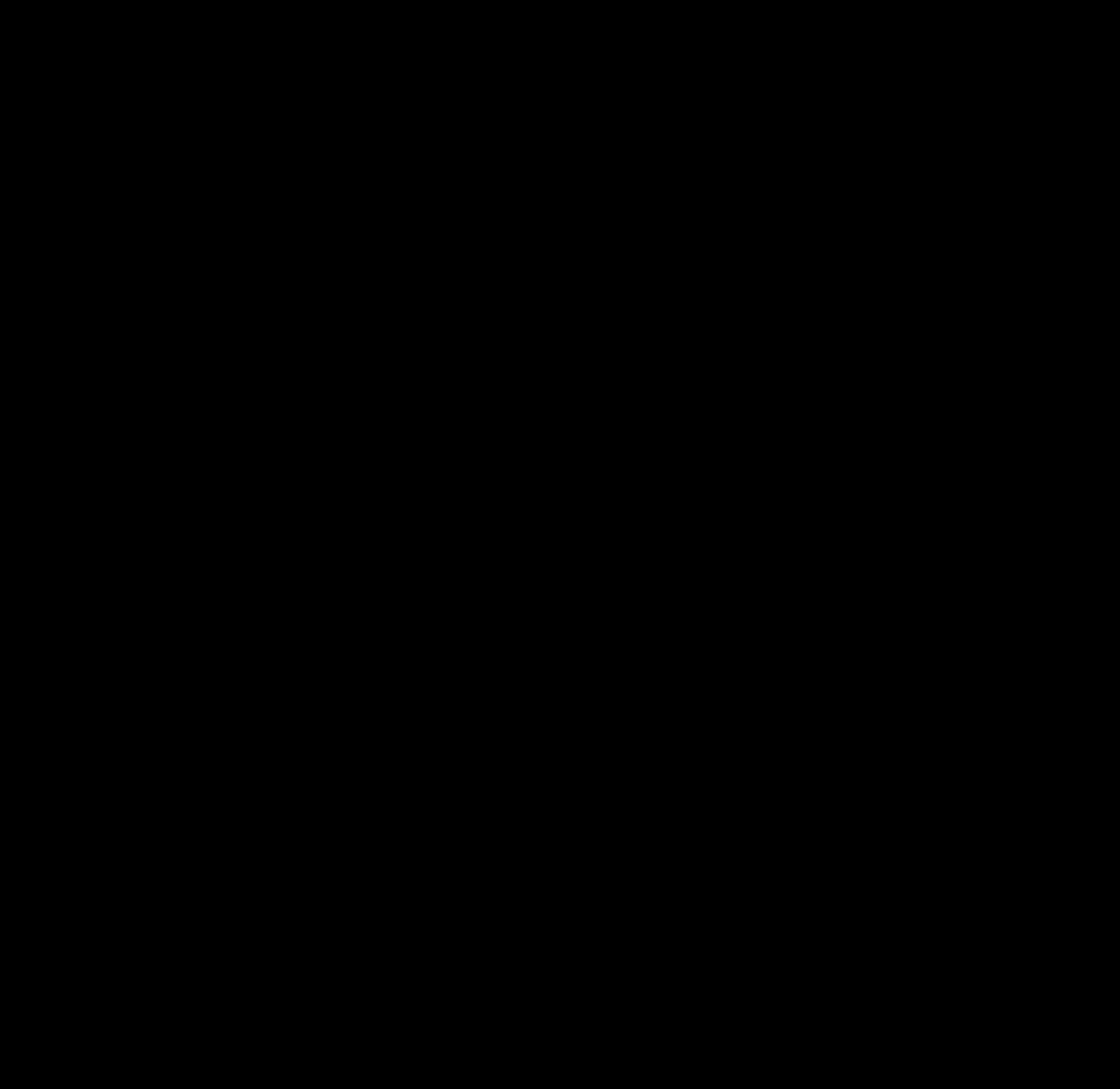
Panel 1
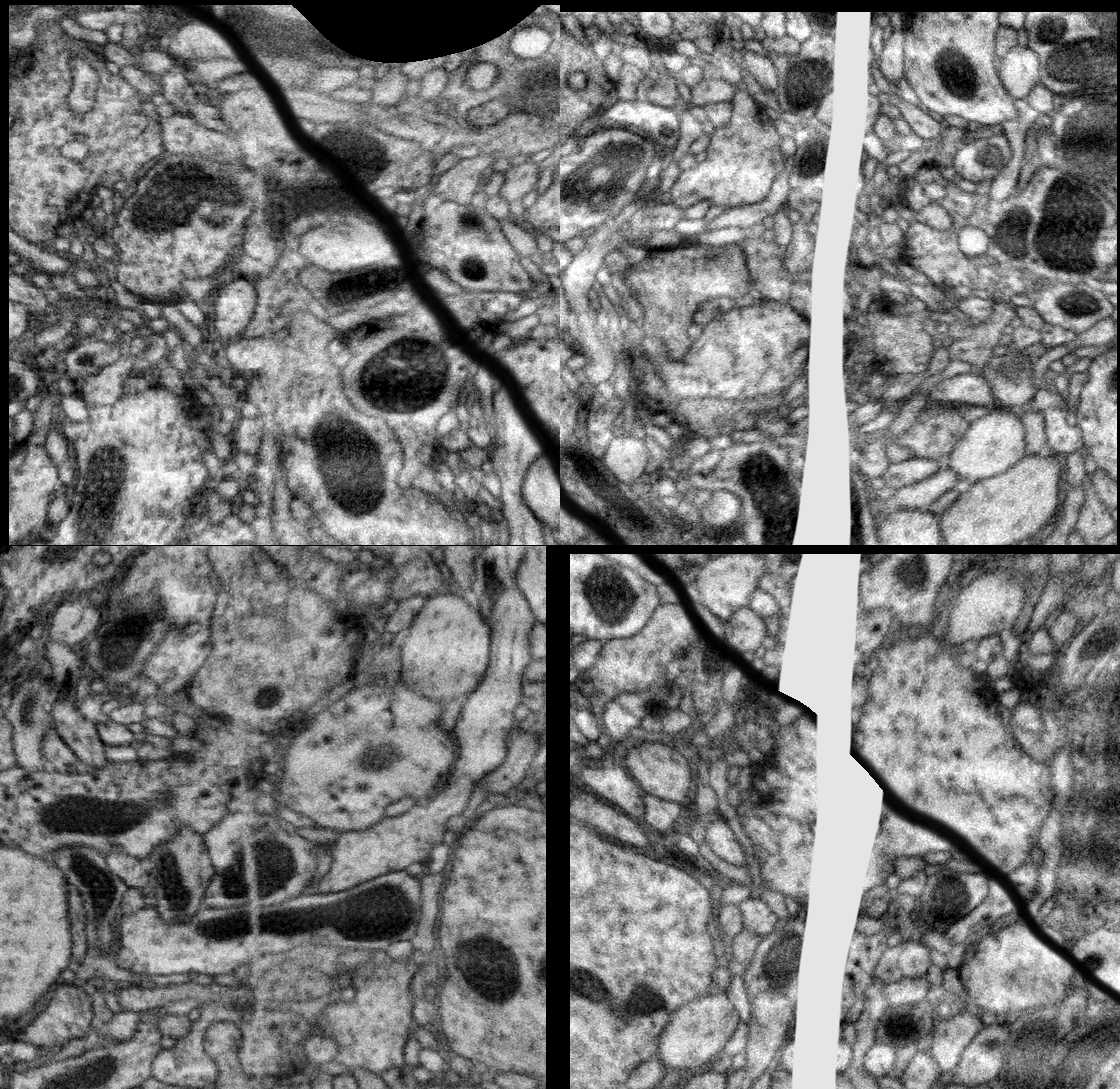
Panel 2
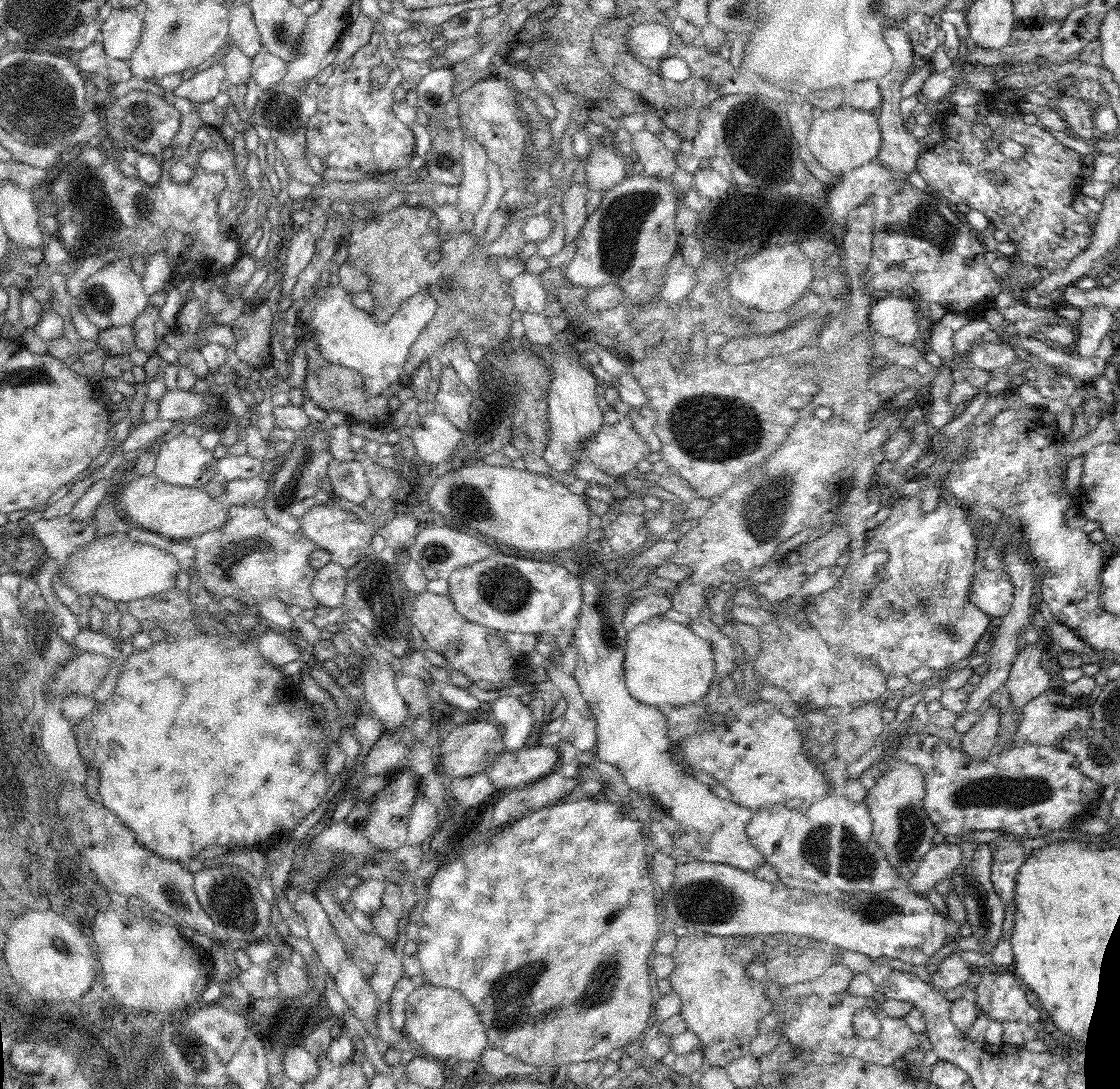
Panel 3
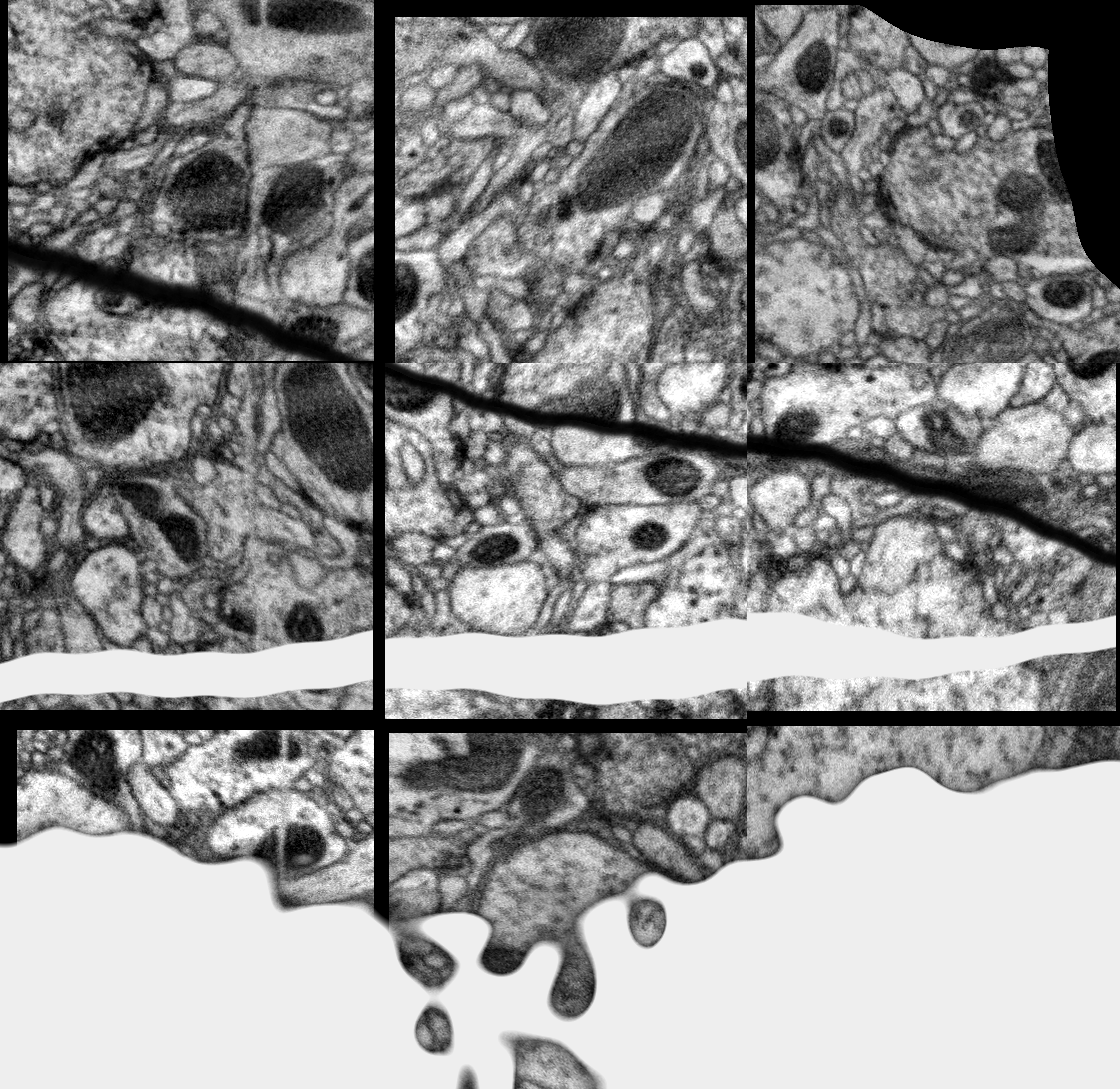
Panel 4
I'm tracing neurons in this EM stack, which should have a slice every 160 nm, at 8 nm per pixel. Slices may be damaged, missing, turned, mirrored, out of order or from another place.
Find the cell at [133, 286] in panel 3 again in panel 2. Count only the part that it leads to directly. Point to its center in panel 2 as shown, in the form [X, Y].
[1071, 307]

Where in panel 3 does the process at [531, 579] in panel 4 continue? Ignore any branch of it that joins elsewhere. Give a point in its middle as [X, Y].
[668, 665]

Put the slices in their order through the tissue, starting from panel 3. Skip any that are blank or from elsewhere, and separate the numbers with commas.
3, 2, 4

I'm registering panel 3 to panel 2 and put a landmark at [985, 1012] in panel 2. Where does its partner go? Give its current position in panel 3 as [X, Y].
[192, 1017]

